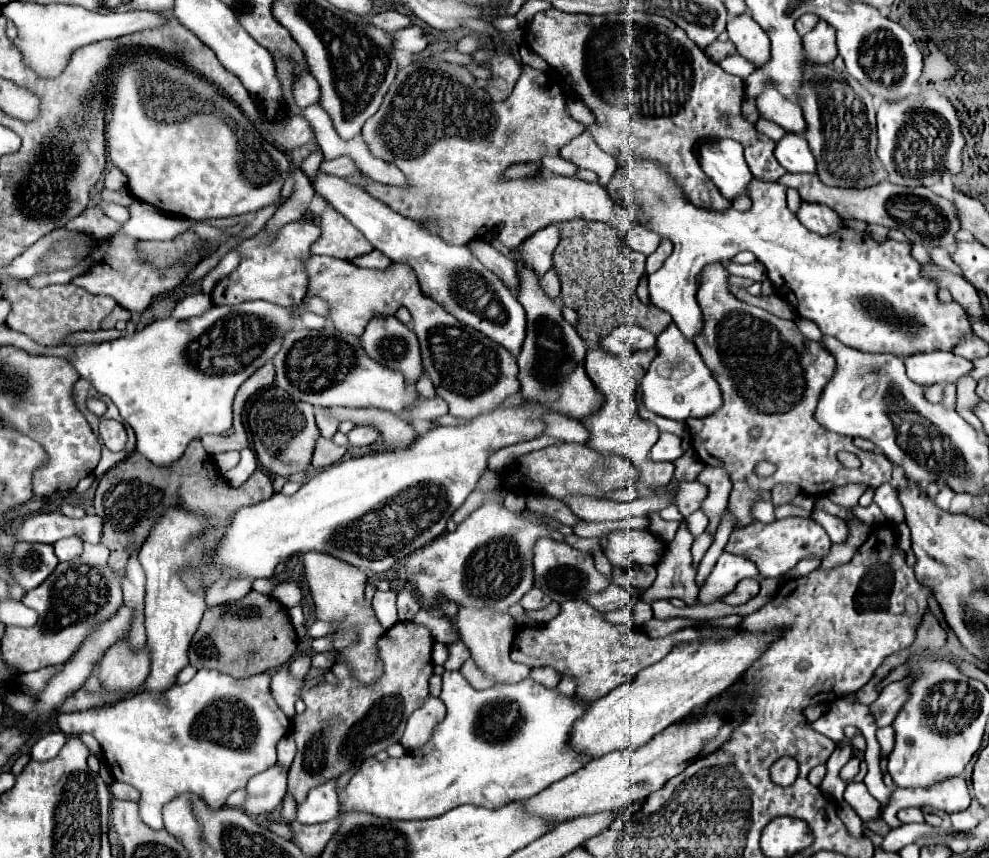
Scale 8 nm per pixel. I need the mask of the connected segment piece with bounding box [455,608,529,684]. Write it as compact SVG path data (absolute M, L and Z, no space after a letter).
M459 608L459 614L455 618L455 624L459 628L461 640L471 650L473 660L481 670L485 670L489 676L495 678L495 682L519 682L529 676L529 668L517 662L511 662L509 652L515 638L515 622L509 614L495 614L493 610L467 610Z

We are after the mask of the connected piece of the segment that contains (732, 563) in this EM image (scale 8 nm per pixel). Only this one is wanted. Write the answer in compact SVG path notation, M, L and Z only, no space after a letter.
M723 552L719 556L711 576L707 578L707 582L703 584L703 588L697 596L698 603L709 604L709 602L715 602L717 598L731 592L735 588L735 584L743 578L759 578L757 566L743 556Z

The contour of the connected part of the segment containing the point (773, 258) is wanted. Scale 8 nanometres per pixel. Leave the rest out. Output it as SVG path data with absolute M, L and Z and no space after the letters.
M629 158L619 164L611 182L607 184L609 196L625 206L637 220L639 226L657 232L661 238L673 242L673 254L663 262L663 266L649 276L649 296L655 306L669 312L673 322L691 340L691 334L699 330L701 310L695 302L697 294L697 274L713 262L727 262L737 252L749 250L757 256L761 264L767 268L767 278L773 282L775 294L787 300L801 318L807 318L819 326L819 330L827 336L835 336L847 346L855 346L867 352L889 352L905 358L915 350L951 350L959 344L965 332L971 332L965 310L957 302L941 304L937 300L937 284L925 280L921 276L921 264L911 256L911 244L887 240L875 242L867 232L855 232L851 228L841 228L839 234L819 236L809 232L795 214L789 212L785 202L787 188L779 186L779 182L755 182L751 180L748 197L753 202L749 212L739 212L735 208L727 208L723 212L699 208L689 202L683 194L681 186L665 172L665 166L649 160L649 158Z

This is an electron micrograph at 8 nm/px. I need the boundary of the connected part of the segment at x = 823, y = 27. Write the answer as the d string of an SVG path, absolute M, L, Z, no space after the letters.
M821 20L815 30L803 36L803 50L807 56L807 64L831 64L837 58L835 28Z

